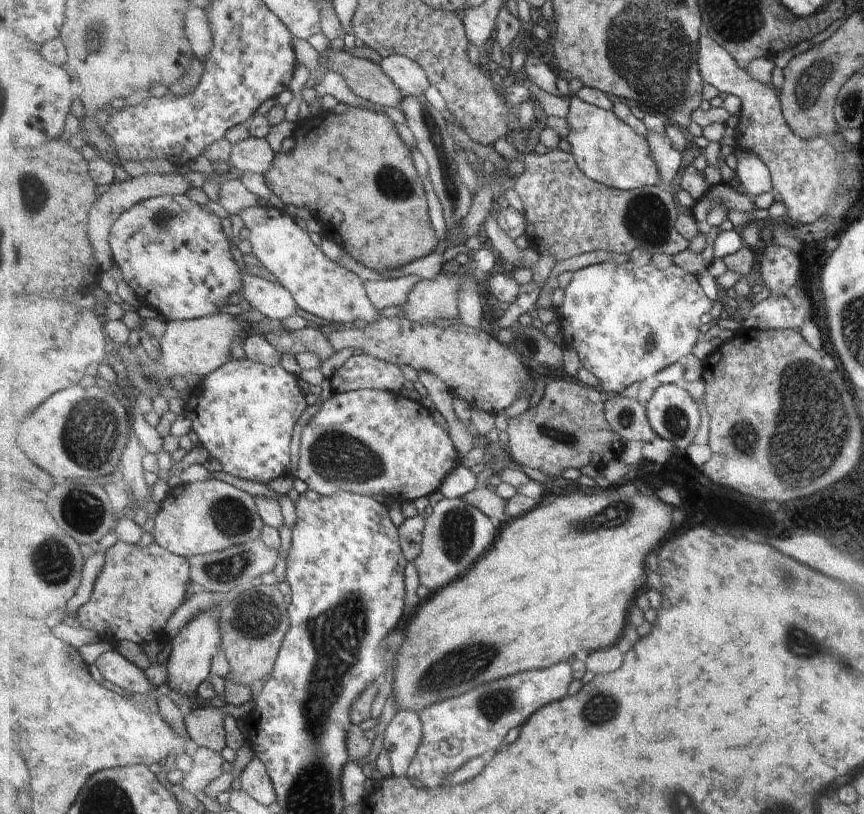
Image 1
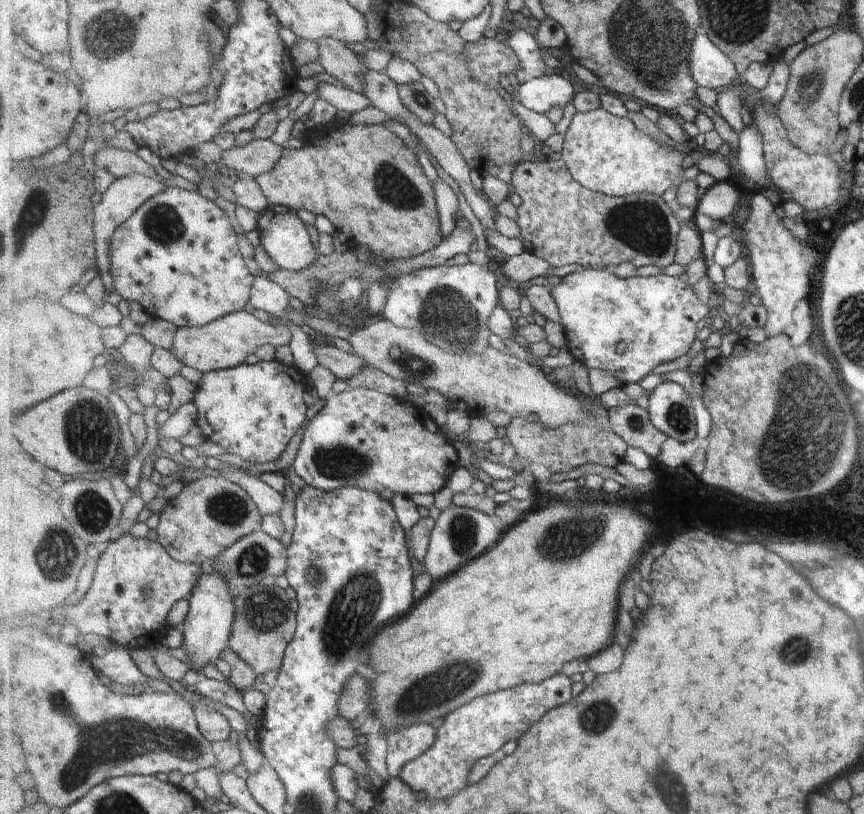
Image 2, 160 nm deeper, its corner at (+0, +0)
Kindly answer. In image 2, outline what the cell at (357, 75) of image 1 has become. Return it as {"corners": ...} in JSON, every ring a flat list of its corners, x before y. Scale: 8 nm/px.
{"corners":[[327,37,318,41,320,55,318,63,323,70,337,80,341,81,347,89,357,93,365,93,363,77,367,67,345,43,338,39]]}

